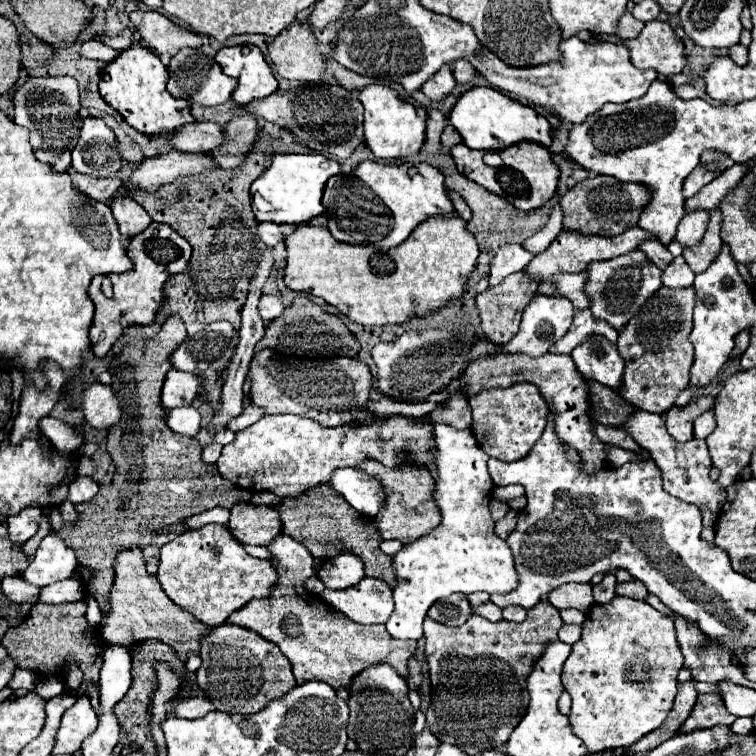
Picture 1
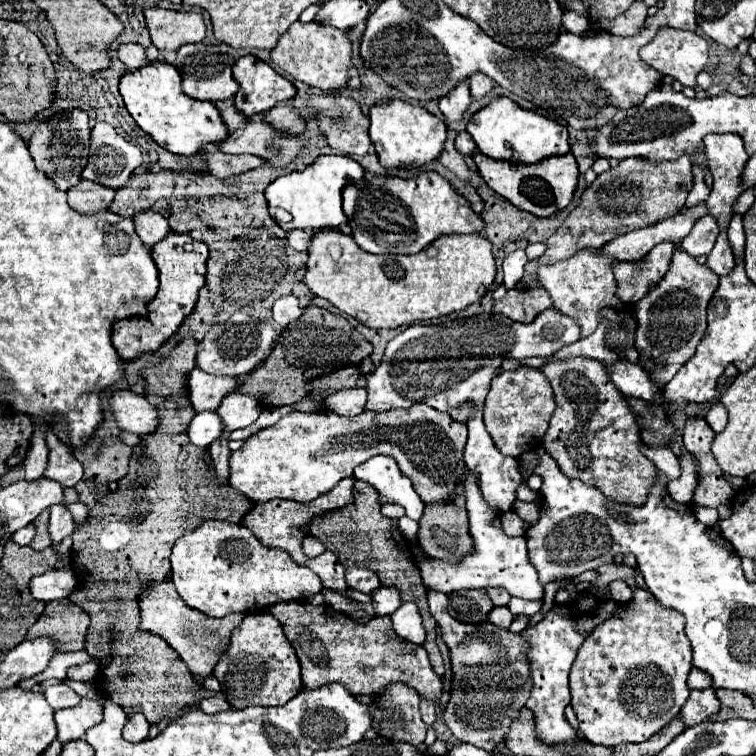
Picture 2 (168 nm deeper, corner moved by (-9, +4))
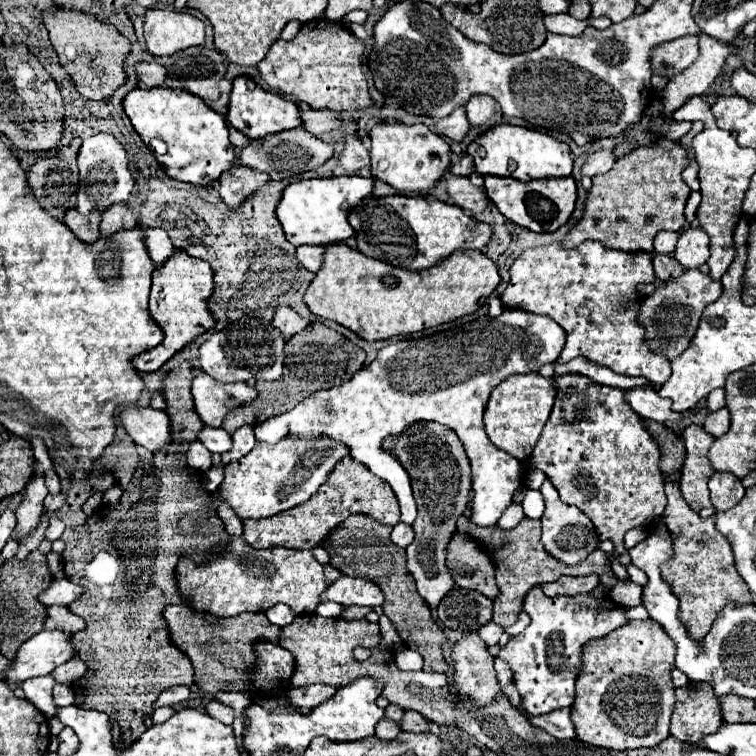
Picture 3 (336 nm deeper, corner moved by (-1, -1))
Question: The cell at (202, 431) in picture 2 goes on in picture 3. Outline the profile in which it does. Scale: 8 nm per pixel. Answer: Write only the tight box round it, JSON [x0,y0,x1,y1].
[197,425,231,453]

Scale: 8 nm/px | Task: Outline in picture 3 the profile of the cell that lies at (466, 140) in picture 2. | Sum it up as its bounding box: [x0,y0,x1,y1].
[451,153,475,177]

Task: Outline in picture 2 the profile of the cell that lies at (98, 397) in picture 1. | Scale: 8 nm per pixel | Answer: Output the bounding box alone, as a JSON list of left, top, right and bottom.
[111,390,159,434]

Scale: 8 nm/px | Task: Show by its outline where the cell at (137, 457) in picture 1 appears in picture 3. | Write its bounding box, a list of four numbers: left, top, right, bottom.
[61,361,229,739]

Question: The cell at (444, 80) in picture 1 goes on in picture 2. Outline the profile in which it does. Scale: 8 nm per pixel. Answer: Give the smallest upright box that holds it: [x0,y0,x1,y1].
[439,82,471,122]

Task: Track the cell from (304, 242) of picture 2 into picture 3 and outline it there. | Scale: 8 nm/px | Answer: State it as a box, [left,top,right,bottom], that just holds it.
[297,245,323,273]

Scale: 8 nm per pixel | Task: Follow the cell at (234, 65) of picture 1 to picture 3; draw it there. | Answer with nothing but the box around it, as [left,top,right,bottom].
[227,75,301,139]

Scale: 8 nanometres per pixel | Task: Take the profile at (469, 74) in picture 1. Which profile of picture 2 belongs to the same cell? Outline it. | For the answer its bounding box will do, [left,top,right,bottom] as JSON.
[469,74,493,100]

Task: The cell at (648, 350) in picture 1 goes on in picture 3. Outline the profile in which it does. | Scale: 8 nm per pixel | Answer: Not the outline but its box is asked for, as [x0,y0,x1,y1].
[637,269,723,361]

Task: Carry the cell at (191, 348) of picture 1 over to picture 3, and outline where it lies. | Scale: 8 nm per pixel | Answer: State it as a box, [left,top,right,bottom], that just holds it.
[199,315,285,383]

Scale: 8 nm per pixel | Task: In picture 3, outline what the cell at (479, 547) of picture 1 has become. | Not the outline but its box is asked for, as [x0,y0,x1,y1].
[499,585,627,717]

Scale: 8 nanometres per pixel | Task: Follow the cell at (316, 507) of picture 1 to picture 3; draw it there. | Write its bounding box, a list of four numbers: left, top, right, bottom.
[321,515,449,673]

